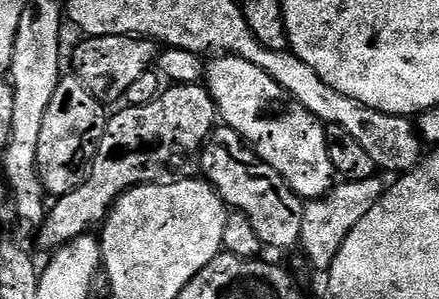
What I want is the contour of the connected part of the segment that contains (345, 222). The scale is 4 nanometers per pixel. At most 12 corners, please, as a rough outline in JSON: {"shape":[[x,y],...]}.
{"shape":[[380,178],[341,181],[301,209],[300,250],[327,273],[385,194]]}

